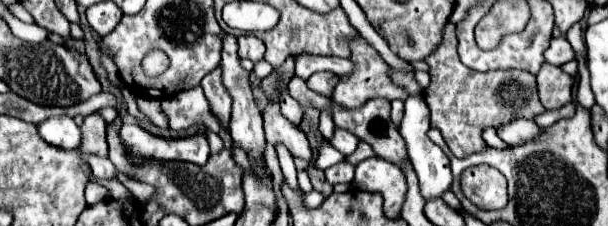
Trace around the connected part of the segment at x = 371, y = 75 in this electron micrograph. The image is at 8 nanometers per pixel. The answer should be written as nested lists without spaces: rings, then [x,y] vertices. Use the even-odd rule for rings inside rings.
[[[359,35],[351,41],[351,61],[355,63],[353,75],[341,77],[339,83],[337,83],[337,87],[335,87],[335,91],[333,91],[333,97],[335,97],[337,105],[341,105],[345,109],[357,109],[357,107],[365,105],[373,97],[385,97],[389,101],[393,101],[393,99],[407,99],[405,91],[401,91],[401,87],[397,87],[389,79],[387,65],[381,59],[381,55],[363,37],[359,37]]]

